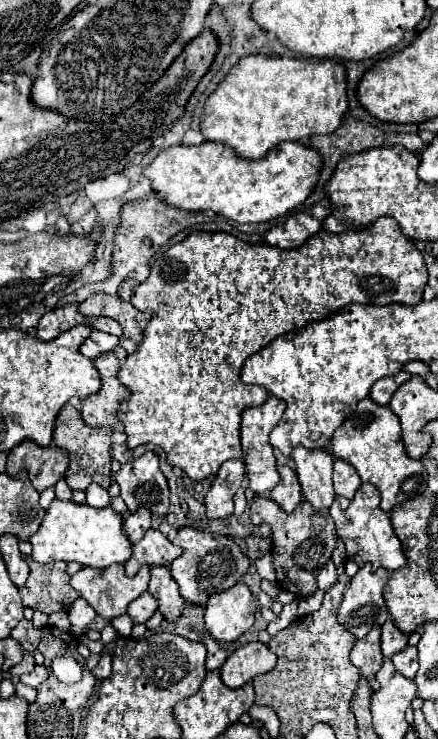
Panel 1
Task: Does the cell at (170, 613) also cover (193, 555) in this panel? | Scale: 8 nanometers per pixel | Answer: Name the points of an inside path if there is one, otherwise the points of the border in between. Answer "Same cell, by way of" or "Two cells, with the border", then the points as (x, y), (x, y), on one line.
Two cells, with the border (168, 566), (172, 578), (178, 583), (182, 598), (185, 598), (187, 603)

